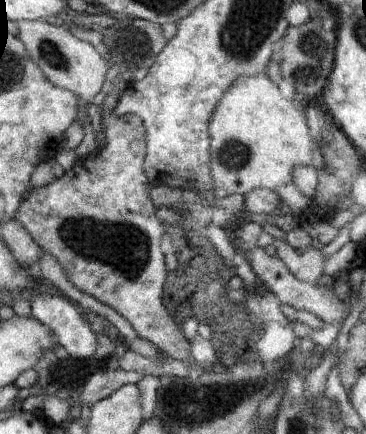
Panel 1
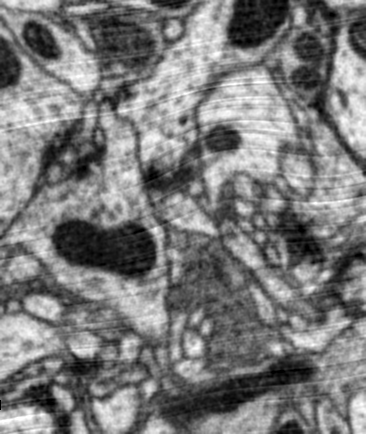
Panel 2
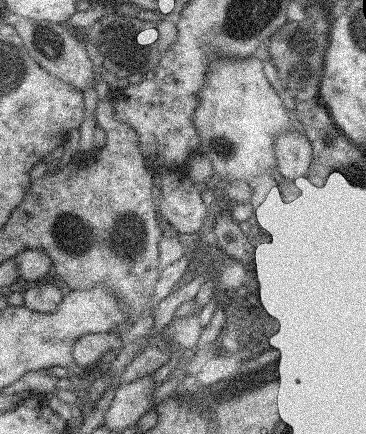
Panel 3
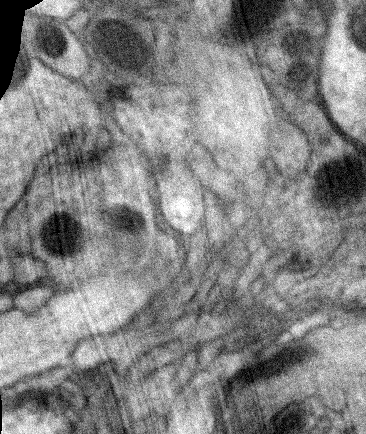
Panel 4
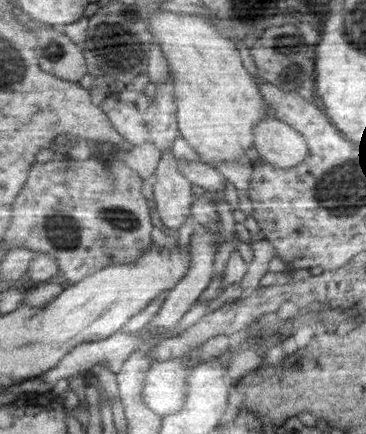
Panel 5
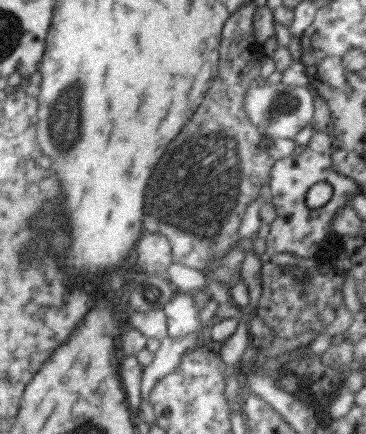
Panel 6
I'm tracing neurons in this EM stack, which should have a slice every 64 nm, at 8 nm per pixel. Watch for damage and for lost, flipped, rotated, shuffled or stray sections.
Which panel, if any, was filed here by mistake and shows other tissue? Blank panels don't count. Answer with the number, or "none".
6

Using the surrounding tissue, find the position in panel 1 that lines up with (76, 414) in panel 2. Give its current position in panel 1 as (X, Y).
(74, 421)

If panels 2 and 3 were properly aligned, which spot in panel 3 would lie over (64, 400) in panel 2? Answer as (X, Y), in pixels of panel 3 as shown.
(60, 408)

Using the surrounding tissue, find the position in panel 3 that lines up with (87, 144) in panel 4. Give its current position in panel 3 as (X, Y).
(83, 144)

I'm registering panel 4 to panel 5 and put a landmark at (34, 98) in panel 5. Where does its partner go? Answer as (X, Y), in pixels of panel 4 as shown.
(38, 94)

